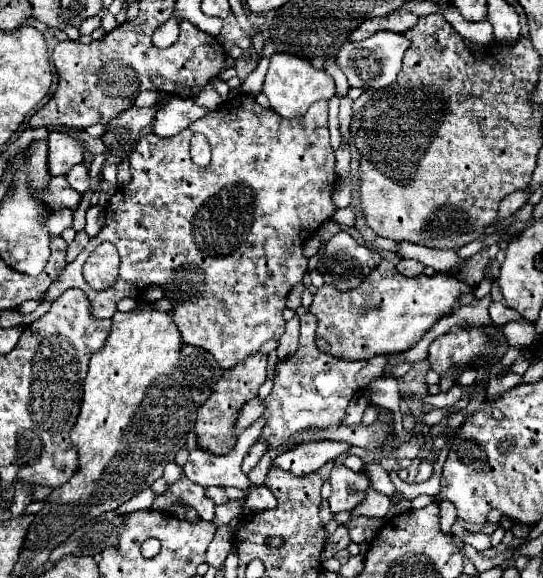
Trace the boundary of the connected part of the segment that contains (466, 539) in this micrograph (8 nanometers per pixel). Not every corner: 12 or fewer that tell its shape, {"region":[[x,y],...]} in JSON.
{"region":[[454,523],[452,533],[477,551],[491,548],[491,536]]}

